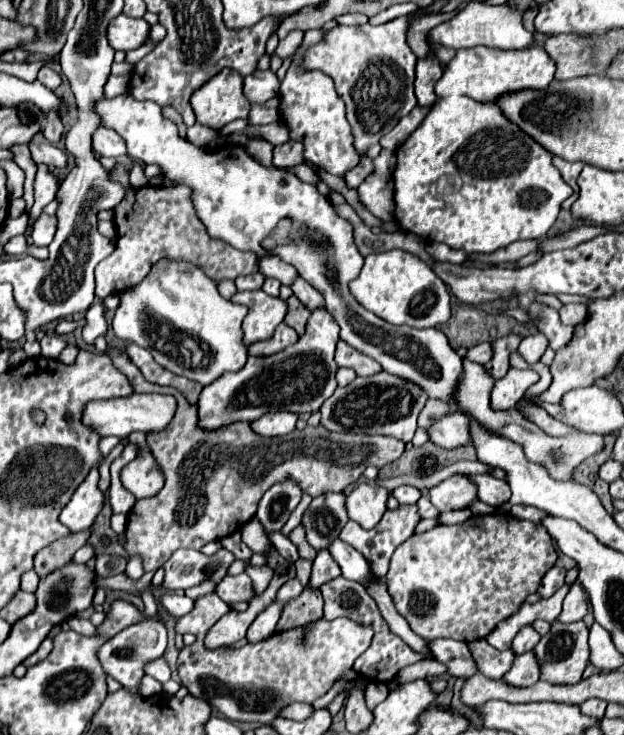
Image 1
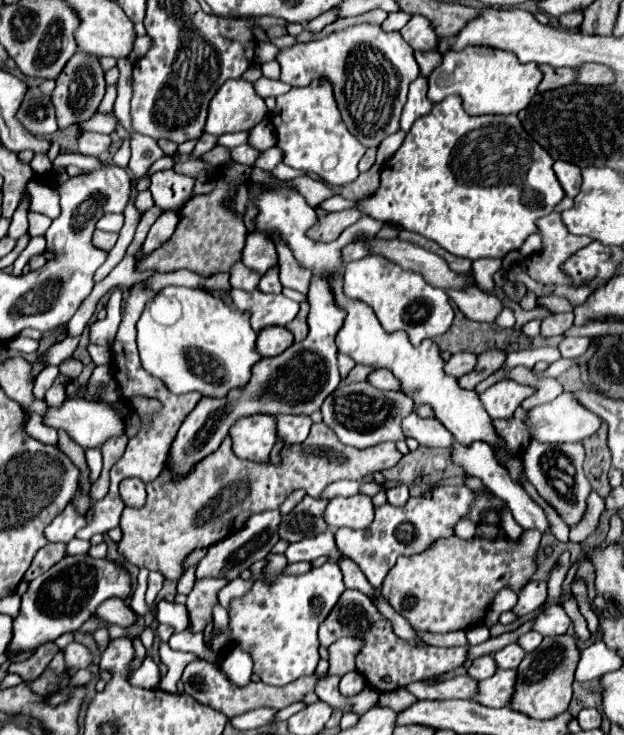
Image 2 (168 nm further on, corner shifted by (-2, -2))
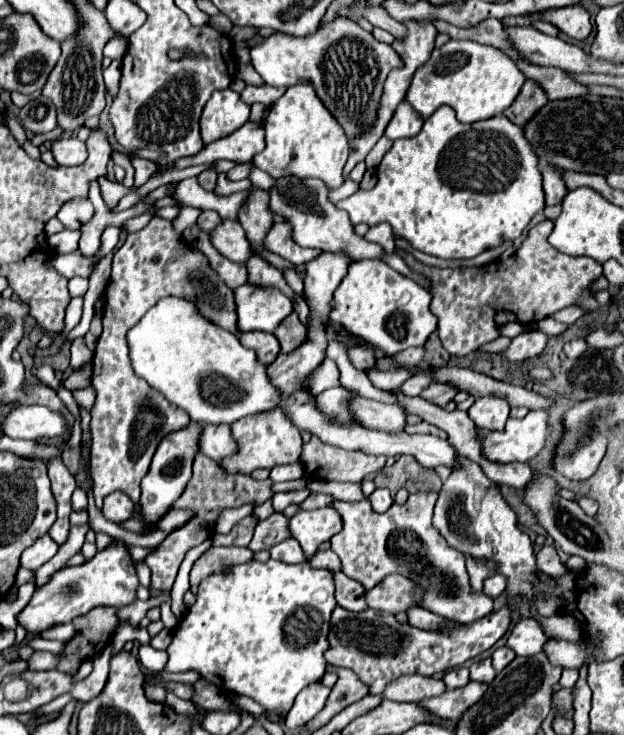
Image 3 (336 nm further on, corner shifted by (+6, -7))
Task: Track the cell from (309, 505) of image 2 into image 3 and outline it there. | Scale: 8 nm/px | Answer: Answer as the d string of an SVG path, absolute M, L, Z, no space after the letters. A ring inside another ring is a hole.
M274 513L256 525L254 537L248 547L252 551L264 551L264 549L270 549L274 543L280 543L288 537L290 537L288 519L282 513Z

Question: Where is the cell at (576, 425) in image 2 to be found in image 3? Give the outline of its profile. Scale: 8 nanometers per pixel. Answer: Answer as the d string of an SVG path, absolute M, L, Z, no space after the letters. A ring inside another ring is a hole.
M530 411L524 419L508 419L504 431L492 431L482 439L482 457L492 463L530 461L544 447L548 413Z

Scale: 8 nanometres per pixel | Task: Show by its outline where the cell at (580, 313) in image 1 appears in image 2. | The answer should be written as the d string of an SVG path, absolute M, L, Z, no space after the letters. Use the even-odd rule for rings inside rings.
M564 312L564 314L550 314L546 320L542 320L542 336L560 336L566 330L570 330L574 324L574 312Z

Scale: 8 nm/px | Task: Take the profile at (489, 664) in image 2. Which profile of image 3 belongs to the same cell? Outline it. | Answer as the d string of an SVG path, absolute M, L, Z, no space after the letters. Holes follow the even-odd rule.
M456 667L448 673L444 673L442 677L446 689L458 689L458 687L464 687L470 679L468 679L468 669L466 667Z

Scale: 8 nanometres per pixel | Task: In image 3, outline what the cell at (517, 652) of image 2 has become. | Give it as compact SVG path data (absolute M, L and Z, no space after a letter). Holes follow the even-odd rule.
M490 657L480 659L480 661L472 661L468 671L470 671L470 681L478 681L478 683L490 683L496 677L496 671L492 667Z

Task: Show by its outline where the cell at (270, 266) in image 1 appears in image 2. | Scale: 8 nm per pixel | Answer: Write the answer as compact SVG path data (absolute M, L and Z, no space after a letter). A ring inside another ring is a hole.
M256 232L248 234L242 256L244 256L242 258L244 266L258 272L260 276L264 276L264 272L268 272L270 268L278 266L276 246L272 246L272 242L268 242L268 238L264 234L256 234Z

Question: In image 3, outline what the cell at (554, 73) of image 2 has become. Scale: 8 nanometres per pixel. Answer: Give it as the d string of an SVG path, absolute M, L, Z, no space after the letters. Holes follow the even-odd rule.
M528 79L524 83L520 95L516 97L516 103L512 103L512 107L508 107L508 111L504 111L504 115L512 123L524 127L524 123L528 123L528 119L532 119L532 115L536 111L540 111L540 107L544 107L546 101L548 99L546 99L544 91L538 87L538 83L534 83L534 81Z

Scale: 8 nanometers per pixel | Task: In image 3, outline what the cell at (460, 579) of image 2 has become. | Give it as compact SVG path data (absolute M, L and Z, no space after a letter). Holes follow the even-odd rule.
M388 575L386 579L382 579L376 587L372 587L370 591L366 591L366 603L370 609L378 609L378 611L388 611L392 615L406 611L408 607L416 605L416 593L414 591L414 583L406 577L400 575Z

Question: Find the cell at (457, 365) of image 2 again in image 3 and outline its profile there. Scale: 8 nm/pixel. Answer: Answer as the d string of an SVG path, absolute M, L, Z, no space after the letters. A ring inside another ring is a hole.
M414 375L414 377L406 379L406 381L398 387L398 391L400 391L402 395L416 397L416 395L420 395L420 393L422 393L422 389L426 389L430 383L432 383L430 375Z

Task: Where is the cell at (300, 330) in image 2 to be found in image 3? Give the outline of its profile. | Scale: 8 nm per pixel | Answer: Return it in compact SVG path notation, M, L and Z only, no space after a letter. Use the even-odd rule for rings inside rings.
M296 313L288 315L288 319L284 319L284 323L280 323L280 327L276 327L274 335L282 345L282 353L290 353L306 341L306 329L300 323Z

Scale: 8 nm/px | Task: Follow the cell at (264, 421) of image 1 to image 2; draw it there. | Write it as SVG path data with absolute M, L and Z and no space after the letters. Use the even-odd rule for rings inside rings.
M256 414L240 418L232 428L232 450L238 458L266 462L276 444L276 418Z

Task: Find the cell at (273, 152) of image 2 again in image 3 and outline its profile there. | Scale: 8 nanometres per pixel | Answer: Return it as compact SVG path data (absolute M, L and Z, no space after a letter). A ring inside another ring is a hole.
M238 163L238 165L234 165L226 175L228 175L228 179L232 179L232 181L240 181L240 179L248 177L250 167L252 167L252 163Z

